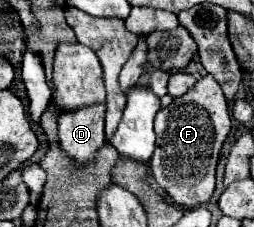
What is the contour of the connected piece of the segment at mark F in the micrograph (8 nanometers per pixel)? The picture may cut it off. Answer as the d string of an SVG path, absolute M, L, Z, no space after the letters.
M205 75L195 83L195 89L183 97L175 97L169 107L163 107L155 117L157 143L151 157L153 177L169 197L189 209L209 201L215 191L215 169L221 147L231 131L227 101L219 83Z

